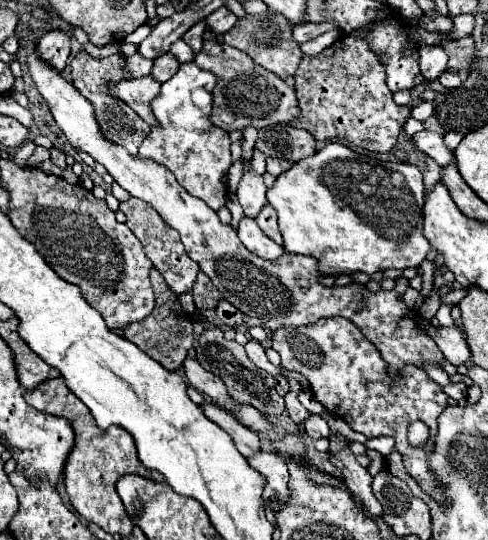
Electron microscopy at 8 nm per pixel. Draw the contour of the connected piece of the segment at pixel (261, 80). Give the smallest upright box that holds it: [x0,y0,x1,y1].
[194,42,302,132]

